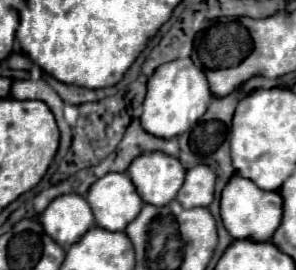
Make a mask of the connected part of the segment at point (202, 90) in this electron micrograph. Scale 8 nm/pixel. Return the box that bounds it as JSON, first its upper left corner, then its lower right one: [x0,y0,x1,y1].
[141,57,213,139]

